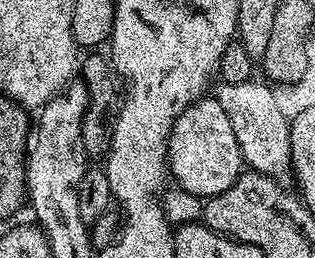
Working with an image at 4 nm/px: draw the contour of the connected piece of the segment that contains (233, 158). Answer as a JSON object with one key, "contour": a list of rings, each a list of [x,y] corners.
{"contour":[[[202,97],[174,123],[168,141],[168,168],[176,184],[199,198],[215,197],[228,190],[245,167],[231,119],[215,97]]]}

